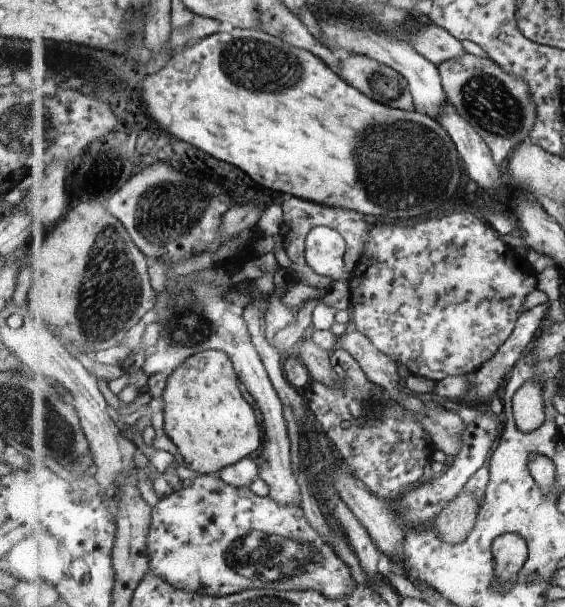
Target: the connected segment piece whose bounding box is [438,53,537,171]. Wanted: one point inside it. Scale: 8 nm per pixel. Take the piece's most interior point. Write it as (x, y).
(500, 107)

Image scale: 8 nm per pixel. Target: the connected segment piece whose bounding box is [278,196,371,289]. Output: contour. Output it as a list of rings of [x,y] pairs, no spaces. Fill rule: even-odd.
[[[293,196],[281,205],[284,210],[284,225],[281,234],[278,236],[285,238],[287,256],[293,263],[288,269],[288,272],[292,275],[290,284],[297,282],[315,288],[327,289],[333,283],[329,277],[317,274],[306,261],[306,238],[315,227],[328,227],[337,230],[345,238],[345,244],[347,244],[347,248],[345,248],[345,270],[349,272],[354,269],[361,256],[362,248],[368,239],[368,232],[371,230],[371,226],[367,224],[363,213],[339,207],[327,207]]]

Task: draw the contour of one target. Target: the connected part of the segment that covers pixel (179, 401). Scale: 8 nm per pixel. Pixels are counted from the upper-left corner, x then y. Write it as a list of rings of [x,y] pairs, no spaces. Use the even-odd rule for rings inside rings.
[[[219,349],[190,356],[167,376],[160,430],[177,446],[179,459],[200,475],[219,474],[263,446],[258,414],[243,398],[239,381],[232,357]]]

